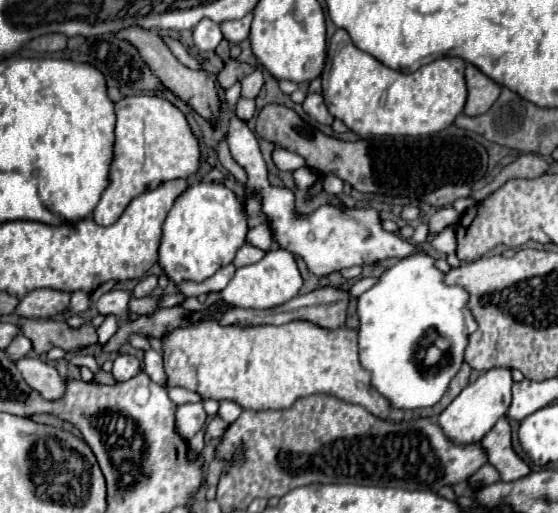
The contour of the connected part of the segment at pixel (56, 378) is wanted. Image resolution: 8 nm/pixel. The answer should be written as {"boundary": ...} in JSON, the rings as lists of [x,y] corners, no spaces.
{"boundary":[[[22,357],[16,361],[16,367],[24,381],[34,391],[40,391],[44,399],[60,399],[60,395],[64,395],[64,377],[50,363],[44,363],[38,357]]]}

